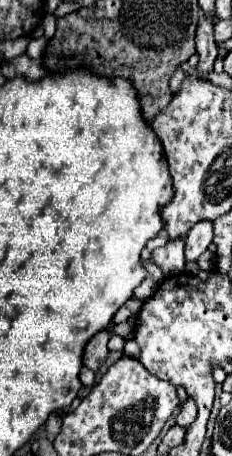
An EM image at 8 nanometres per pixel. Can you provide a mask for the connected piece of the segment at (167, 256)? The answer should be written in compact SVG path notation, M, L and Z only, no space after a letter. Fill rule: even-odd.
M168 240L166 246L152 252L152 260L162 268L164 276L176 276L184 270L184 240Z

